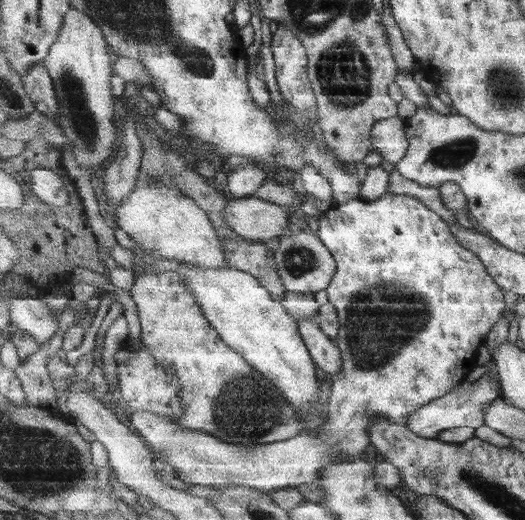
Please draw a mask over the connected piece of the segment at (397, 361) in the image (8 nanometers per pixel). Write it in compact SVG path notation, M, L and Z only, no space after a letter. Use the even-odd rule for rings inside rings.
M385 194L380 196L374 202L366 202L362 199L354 199L348 201L344 205L335 205L328 209L326 213L319 216L318 237L323 245L332 252L334 261L336 261L336 275L328 286L328 301L337 309L339 313L339 335L335 340L335 345L340 348L343 356L344 369L341 374L334 379L332 377L333 387L331 399L328 404L327 420L324 424L319 425L315 431L302 431L298 436L286 441L275 441L274 443L258 444L258 445L240 445L230 441L224 441L223 438L215 435L208 435L205 431L199 429L190 429L183 427L169 418L159 416L157 413L142 410L131 413L131 428L140 434L152 447L155 455L158 454L165 462L172 464L179 473L180 481L184 481L187 485L212 486L216 488L226 488L230 485L244 485L262 493L271 493L283 488L297 488L299 485L306 483L317 483L320 481L320 472L327 468L330 464L335 464L338 460L350 460L360 458L364 455L366 449L370 447L371 437L369 427L376 417L383 415L398 425L407 425L409 417L416 413L420 408L428 405L435 399L447 396L454 388L458 387L467 377L472 377L476 373L471 360L478 355L478 349L484 345L492 328L504 317L504 309L506 309L506 301L504 301L504 293L502 288L498 286L495 279L488 274L487 267L480 261L478 255L468 249L464 249L460 245L460 241L452 235L452 231L446 221L442 217L428 209L420 199L409 197L403 194Z

